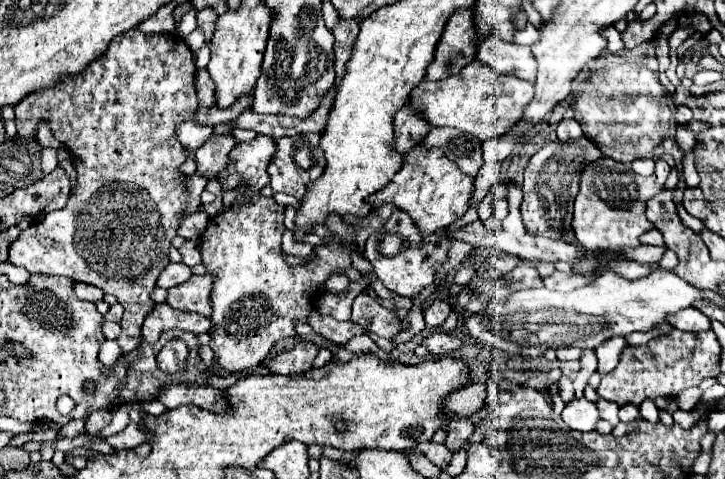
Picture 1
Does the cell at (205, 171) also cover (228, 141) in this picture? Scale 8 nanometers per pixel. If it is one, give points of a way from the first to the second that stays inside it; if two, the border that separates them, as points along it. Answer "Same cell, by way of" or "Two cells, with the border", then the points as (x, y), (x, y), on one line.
Same cell, by way of (206, 154)

